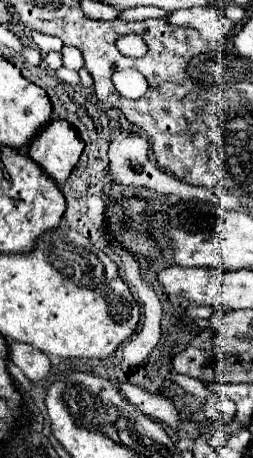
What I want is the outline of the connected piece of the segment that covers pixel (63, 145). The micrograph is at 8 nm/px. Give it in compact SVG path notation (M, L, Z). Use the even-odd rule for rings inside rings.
M50 120L48 128L42 128L28 144L28 156L56 182L64 182L70 176L82 150L84 150L84 140L76 132L76 128L66 120Z

